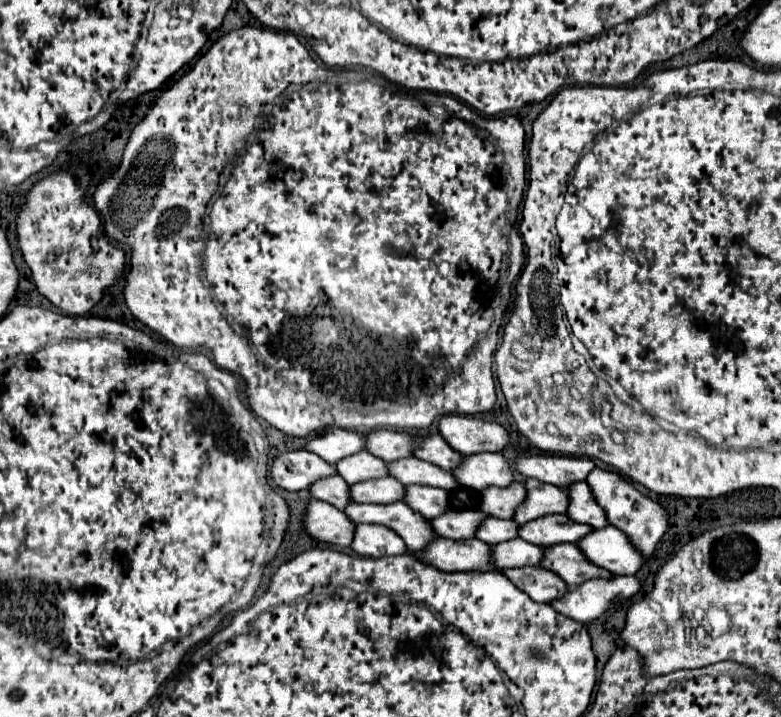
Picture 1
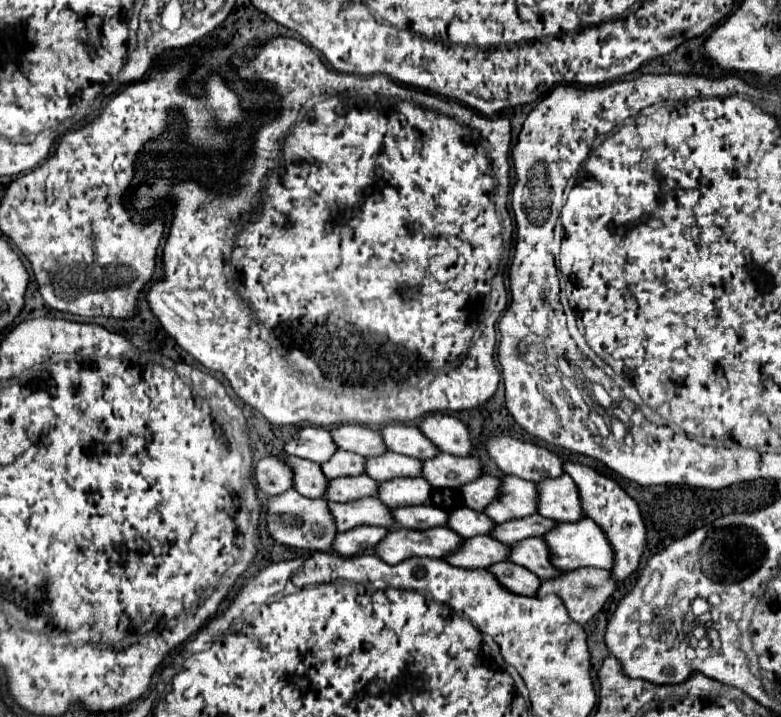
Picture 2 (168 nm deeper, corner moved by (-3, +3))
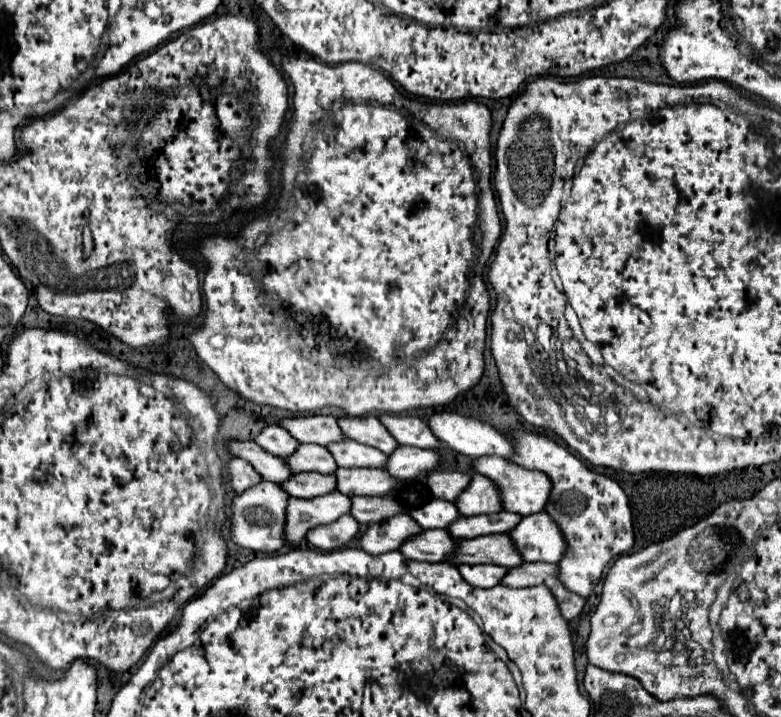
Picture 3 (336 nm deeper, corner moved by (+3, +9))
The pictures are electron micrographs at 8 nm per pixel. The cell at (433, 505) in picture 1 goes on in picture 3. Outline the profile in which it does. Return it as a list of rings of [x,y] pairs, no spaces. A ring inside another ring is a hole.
[[[342,469],[334,471],[336,491],[352,495],[386,495],[396,487],[396,479],[382,469]]]

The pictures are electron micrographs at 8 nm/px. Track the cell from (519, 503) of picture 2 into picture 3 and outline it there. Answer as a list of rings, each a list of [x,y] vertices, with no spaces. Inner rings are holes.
[[[472,475],[468,487],[456,497],[456,509],[460,515],[488,515],[502,511],[500,493],[496,493],[496,485],[488,481],[488,477]]]

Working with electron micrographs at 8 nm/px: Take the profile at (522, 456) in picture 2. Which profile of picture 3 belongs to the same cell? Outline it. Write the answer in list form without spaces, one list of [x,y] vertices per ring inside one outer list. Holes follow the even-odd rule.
[[[444,411],[424,417],[424,421],[440,443],[448,445],[452,451],[462,453],[466,457],[510,457],[514,453],[512,443],[500,431],[474,417]]]

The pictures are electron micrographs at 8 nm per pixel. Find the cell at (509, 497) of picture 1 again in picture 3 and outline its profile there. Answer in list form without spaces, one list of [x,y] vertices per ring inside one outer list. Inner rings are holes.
[[[434,471],[428,473],[428,489],[434,499],[454,501],[460,491],[468,487],[470,477],[460,471]]]

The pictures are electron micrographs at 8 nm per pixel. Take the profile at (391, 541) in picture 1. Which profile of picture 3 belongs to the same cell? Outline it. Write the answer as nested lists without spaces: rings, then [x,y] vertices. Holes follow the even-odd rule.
[[[344,515],[334,523],[318,525],[310,529],[306,539],[322,551],[334,551],[334,549],[348,545],[356,535],[358,535],[358,523],[352,521],[352,517]]]

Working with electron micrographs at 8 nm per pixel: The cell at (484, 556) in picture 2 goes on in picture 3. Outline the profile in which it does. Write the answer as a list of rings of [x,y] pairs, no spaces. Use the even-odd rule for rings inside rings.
[[[428,529],[420,531],[416,537],[406,539],[400,545],[400,553],[410,559],[410,561],[428,561],[428,563],[438,563],[448,553],[456,547],[458,541],[448,537],[446,531],[442,529]]]

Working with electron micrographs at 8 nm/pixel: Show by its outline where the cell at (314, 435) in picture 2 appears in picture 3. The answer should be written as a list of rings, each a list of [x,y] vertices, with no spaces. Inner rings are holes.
[[[278,425],[264,427],[254,437],[254,441],[274,457],[286,457],[288,453],[294,453],[298,447],[298,441],[292,441],[292,437],[288,437],[288,431],[280,429]]]

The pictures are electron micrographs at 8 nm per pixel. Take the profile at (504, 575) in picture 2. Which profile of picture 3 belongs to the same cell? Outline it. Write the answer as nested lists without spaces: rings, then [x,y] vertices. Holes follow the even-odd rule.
[[[458,565],[458,571],[472,587],[494,587],[506,573],[506,569],[498,565]]]

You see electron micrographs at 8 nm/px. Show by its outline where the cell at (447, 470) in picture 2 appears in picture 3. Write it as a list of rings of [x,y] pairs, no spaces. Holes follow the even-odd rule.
[[[396,447],[388,455],[388,461],[384,463],[382,469],[396,479],[414,479],[420,473],[436,469],[438,463],[440,457],[434,451],[426,451],[418,447]]]

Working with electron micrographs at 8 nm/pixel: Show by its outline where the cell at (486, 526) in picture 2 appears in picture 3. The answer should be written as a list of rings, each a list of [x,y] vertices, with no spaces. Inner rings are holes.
[[[434,499],[418,509],[410,511],[410,517],[422,527],[422,529],[446,529],[460,513],[456,511],[456,505],[450,501]]]

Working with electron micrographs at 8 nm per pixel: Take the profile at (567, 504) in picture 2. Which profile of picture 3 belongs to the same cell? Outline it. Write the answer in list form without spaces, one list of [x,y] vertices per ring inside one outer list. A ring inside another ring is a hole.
[[[478,457],[472,461],[470,469],[478,475],[488,477],[500,491],[500,499],[504,505],[504,511],[510,513],[518,513],[518,515],[532,515],[532,513],[540,513],[544,511],[544,505],[548,501],[548,493],[550,493],[550,481],[548,477],[544,477],[544,473],[540,471],[528,471],[528,469],[520,469],[518,465],[512,465],[510,461],[502,459],[502,457]]]

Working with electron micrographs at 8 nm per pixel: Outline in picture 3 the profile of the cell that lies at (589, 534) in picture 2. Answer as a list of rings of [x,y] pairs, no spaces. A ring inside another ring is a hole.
[[[544,513],[522,517],[520,523],[508,531],[508,537],[524,561],[556,563],[564,555],[564,537],[560,537],[560,529],[556,529],[556,523]]]

